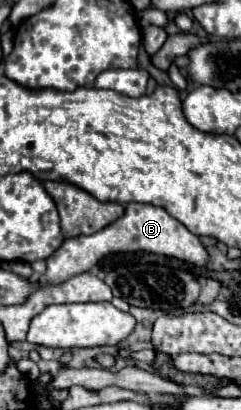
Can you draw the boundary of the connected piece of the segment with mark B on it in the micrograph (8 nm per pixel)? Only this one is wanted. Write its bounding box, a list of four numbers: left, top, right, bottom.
[39,202,209,284]

